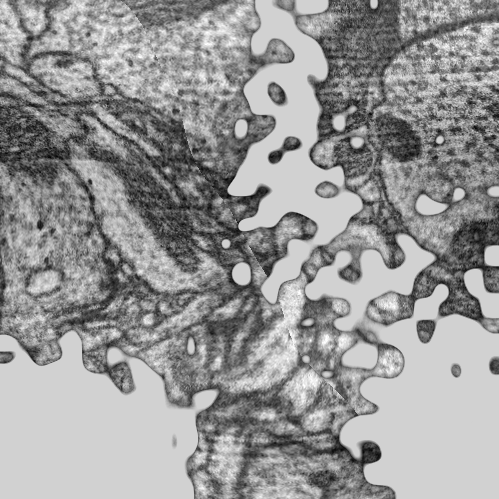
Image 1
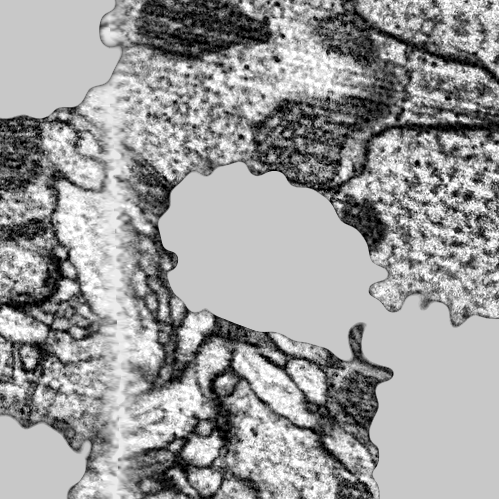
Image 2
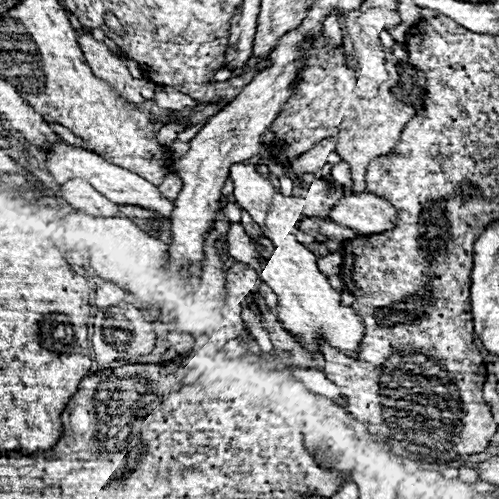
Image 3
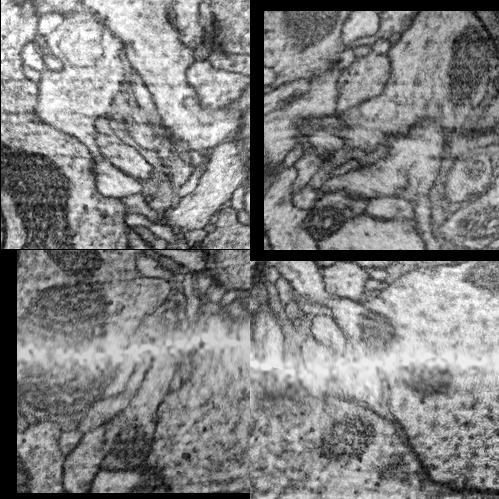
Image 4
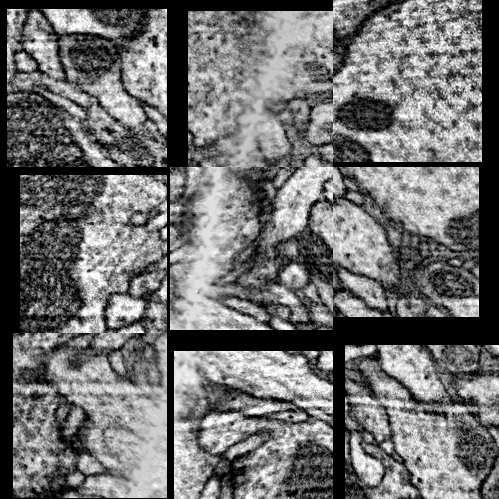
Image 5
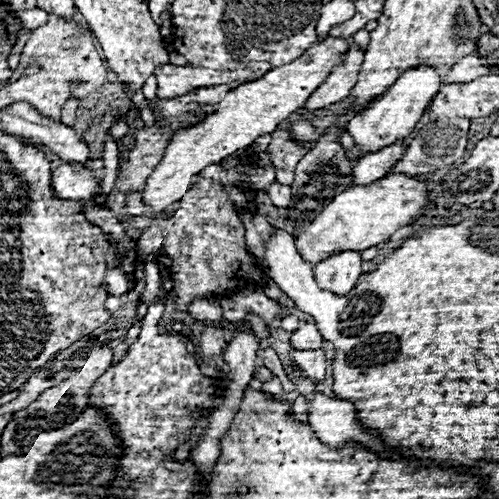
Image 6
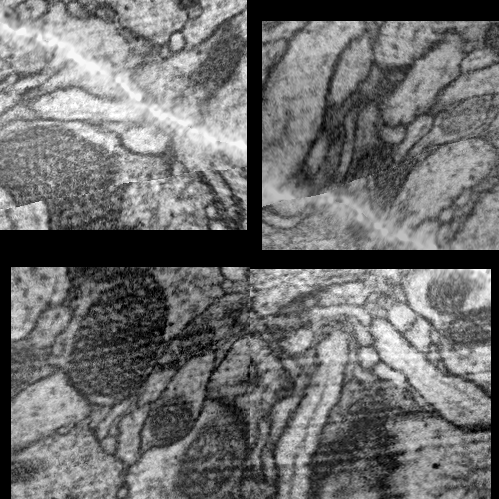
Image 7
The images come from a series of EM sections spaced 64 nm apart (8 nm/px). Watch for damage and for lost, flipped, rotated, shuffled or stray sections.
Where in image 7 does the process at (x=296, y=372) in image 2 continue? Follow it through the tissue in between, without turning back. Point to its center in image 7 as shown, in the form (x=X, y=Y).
(x=415, y=134)

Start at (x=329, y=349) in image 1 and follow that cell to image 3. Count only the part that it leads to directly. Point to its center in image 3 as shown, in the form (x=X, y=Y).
(x=172, y=185)

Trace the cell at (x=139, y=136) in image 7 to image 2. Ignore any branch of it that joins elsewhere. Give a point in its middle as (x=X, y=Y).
(x=18, y=326)

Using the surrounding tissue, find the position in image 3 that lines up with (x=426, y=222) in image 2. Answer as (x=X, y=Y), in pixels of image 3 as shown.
(x=0, y=352)

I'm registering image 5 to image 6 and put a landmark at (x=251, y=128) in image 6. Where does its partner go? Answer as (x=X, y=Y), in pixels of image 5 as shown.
(x=282, y=358)

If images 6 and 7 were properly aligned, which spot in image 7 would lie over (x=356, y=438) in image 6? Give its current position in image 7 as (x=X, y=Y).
(x=482, y=412)

